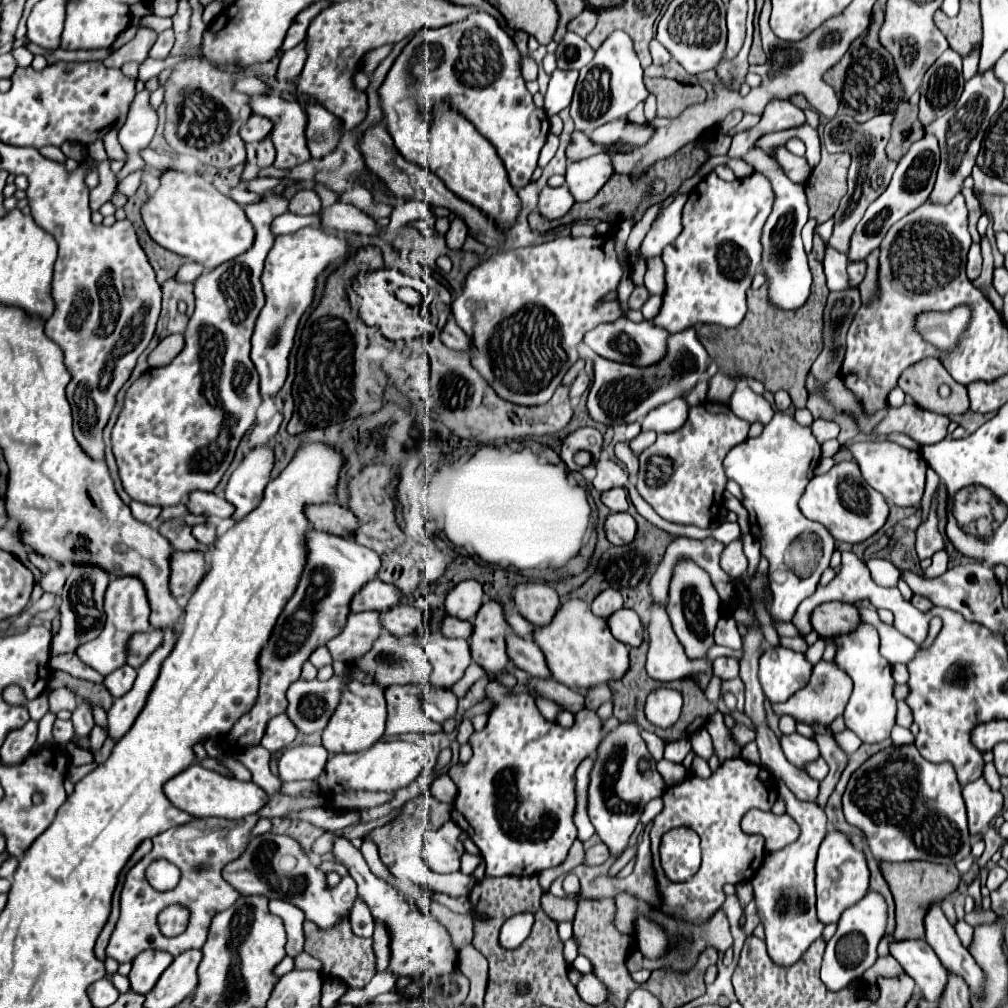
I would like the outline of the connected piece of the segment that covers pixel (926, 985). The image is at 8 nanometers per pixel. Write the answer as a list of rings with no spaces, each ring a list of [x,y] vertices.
[[[904,940],[890,946],[890,954],[902,964],[904,972],[916,982],[924,1000],[938,1002],[948,980],[948,970],[938,960],[926,940]]]

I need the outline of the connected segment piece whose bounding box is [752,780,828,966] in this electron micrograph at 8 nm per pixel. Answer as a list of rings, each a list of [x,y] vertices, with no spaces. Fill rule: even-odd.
[[[778,780],[778,794],[786,804],[786,814],[796,820],[800,826],[800,838],[778,850],[770,852],[762,866],[758,868],[756,876],[752,878],[754,886],[754,900],[758,908],[760,922],[766,930],[766,944],[768,954],[776,964],[790,966],[800,960],[800,956],[808,950],[808,946],[822,936],[824,924],[816,916],[816,894],[814,894],[814,862],[818,846],[826,834],[826,814],[824,808],[816,802],[798,800],[782,780]]]

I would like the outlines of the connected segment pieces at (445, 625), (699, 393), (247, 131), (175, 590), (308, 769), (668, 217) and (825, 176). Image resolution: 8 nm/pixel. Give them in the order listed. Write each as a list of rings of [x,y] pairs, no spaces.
[[[446,616],[446,620],[442,622],[442,634],[446,638],[464,638],[464,640],[470,640],[470,632],[472,630],[474,630],[474,626],[468,620],[458,620],[458,618]]]
[[[700,381],[696,386],[684,396],[684,400],[689,406],[696,406],[706,401],[708,381]]]
[[[250,116],[250,120],[242,126],[240,136],[244,142],[262,142],[272,132],[272,122],[262,116]]]
[[[174,552],[170,590],[176,598],[192,594],[200,580],[206,576],[206,560],[202,552]]]
[[[296,746],[288,748],[278,760],[278,772],[282,782],[294,780],[314,780],[322,774],[328,760],[324,746]]]
[[[678,194],[668,208],[660,212],[660,216],[652,222],[644,242],[640,244],[638,258],[640,260],[650,260],[656,256],[662,256],[662,250],[678,238],[682,232],[682,208],[688,200],[688,194]]]
[[[822,152],[820,164],[812,170],[806,182],[806,196],[810,218],[814,218],[818,224],[830,220],[838,210],[838,204],[846,194],[846,172],[850,163],[849,154]]]

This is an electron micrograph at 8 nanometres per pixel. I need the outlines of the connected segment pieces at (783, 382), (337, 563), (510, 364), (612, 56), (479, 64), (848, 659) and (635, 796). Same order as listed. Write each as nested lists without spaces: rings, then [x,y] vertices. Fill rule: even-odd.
[[[814,236],[814,248],[808,254],[814,282],[812,282],[810,298],[806,300],[802,308],[778,310],[770,306],[767,281],[759,289],[747,291],[748,314],[738,328],[718,328],[714,324],[694,326],[694,330],[698,332],[698,340],[708,350],[710,358],[716,360],[722,374],[730,376],[736,382],[740,382],[742,376],[756,378],[766,386],[768,392],[786,390],[796,408],[806,406],[806,400],[808,400],[806,376],[810,374],[810,368],[822,350],[820,328],[822,328],[822,312],[824,312],[826,298],[828,298],[826,276],[822,272],[824,248],[826,248],[824,240],[820,236]]]
[[[316,530],[308,532],[308,564],[302,572],[294,596],[278,618],[268,646],[260,656],[260,696],[254,708],[244,714],[234,724],[234,728],[220,740],[220,746],[224,750],[244,748],[260,742],[268,720],[286,710],[286,690],[294,680],[300,678],[302,664],[318,646],[324,646],[328,640],[338,636],[338,632],[342,632],[342,628],[346,626],[346,616],[350,614],[350,600],[370,580],[378,578],[378,572],[380,556],[376,556],[374,550],[360,546],[352,538],[330,536]]]
[[[566,236],[554,238],[538,246],[494,254],[486,262],[472,268],[466,276],[462,294],[452,302],[452,316],[472,340],[474,368],[500,398],[524,406],[546,404],[556,388],[562,384],[568,368],[578,360],[578,344],[582,342],[584,334],[598,324],[622,318],[622,308],[618,300],[602,302],[600,306],[596,304],[608,292],[618,290],[624,266],[626,264],[620,264],[618,260],[614,236]]]
[[[612,32],[608,40],[596,50],[594,60],[580,70],[580,78],[570,104],[570,116],[576,130],[590,134],[594,128],[626,116],[636,104],[648,98],[648,90],[642,80],[640,60],[634,52],[634,42],[626,32]]]
[[[474,12],[466,20],[438,28],[438,30],[420,30],[402,50],[402,54],[396,58],[394,66],[390,68],[382,88],[380,88],[380,100],[386,120],[386,130],[390,132],[398,152],[408,160],[416,162],[426,168],[422,146],[418,144],[418,138],[424,138],[424,134],[418,134],[418,118],[428,118],[428,112],[434,108],[438,100],[450,98],[454,108],[462,112],[468,120],[474,122],[478,132],[486,136],[486,140],[492,142],[498,156],[502,158],[510,184],[518,190],[526,184],[530,184],[532,174],[538,166],[540,150],[548,136],[548,116],[544,110],[538,110],[532,102],[532,94],[528,94],[524,80],[520,76],[520,52],[514,46],[512,38],[500,28],[496,18],[492,18],[486,12]],[[416,140],[416,148],[410,148],[408,142]]]
[[[860,624],[856,632],[850,636],[838,636],[834,638],[838,644],[838,652],[834,662],[854,680],[854,690],[848,700],[844,720],[846,726],[856,732],[862,742],[876,744],[886,738],[890,738],[890,732],[896,724],[896,698],[894,698],[894,678],[892,678],[892,666],[886,658],[880,656],[880,638],[874,626]]]
[[[620,722],[618,728],[602,738],[588,786],[588,816],[600,840],[610,848],[610,854],[618,854],[628,846],[644,806],[650,800],[660,798],[664,790],[666,784],[656,770],[656,760],[650,756],[646,742],[640,736],[640,726],[634,722]]]

